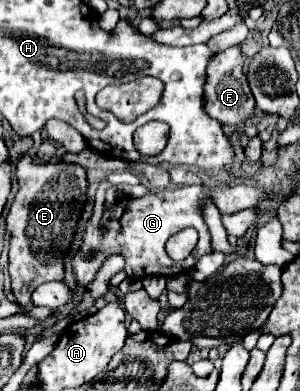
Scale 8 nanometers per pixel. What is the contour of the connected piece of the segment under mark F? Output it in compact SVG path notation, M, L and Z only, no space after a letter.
M234 46L216 54L208 66L208 80L204 86L204 96L206 96L204 108L212 118L216 118L224 126L238 126L254 118L254 110L256 110L254 96L250 92L242 66L244 66L244 60L240 54L240 46Z

